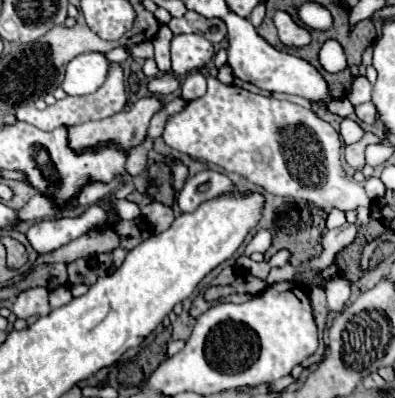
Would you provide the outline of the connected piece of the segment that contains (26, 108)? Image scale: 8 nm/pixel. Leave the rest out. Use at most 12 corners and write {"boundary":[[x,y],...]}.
{"boundary":[[120,63],[92,95],[64,97],[44,111],[16,108],[16,118],[42,131],[120,113],[126,105]]}

